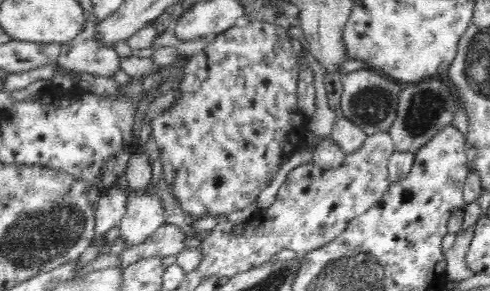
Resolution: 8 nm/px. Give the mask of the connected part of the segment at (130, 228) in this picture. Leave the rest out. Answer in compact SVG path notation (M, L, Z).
M153 190L138 194L131 191L119 224L119 238L126 247L145 242L157 228L166 224L162 200Z

